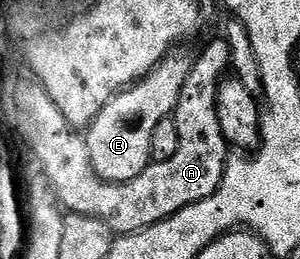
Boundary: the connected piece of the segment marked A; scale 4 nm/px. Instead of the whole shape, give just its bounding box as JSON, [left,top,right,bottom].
[43,38,231,236]

